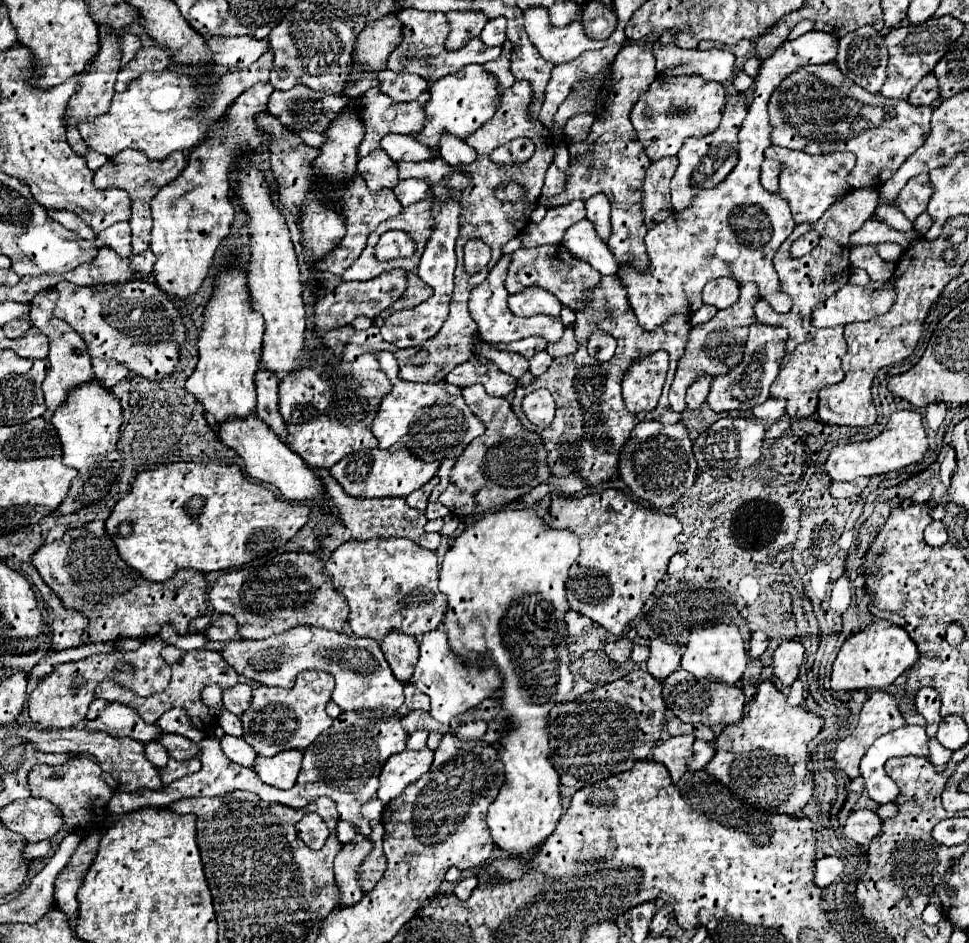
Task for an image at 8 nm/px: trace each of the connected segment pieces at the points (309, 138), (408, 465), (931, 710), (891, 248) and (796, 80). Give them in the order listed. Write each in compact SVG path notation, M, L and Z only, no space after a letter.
M296 130L296 134L302 138L302 142L318 148L324 142L324 134L316 134L316 132L306 132L306 130Z
M406 448L390 450L358 450L354 454L348 454L340 462L336 462L330 468L332 478L344 488L348 496L354 498L386 498L386 496L408 496L420 486L424 486L438 470L440 462L422 462L414 458Z
M934 688L918 690L918 694L916 694L916 710L926 720L926 724L924 724L926 734L930 738L934 738L936 730L938 730L938 724L942 720L942 716L940 716L940 694Z
M884 242L884 244L878 244L878 254L884 262L896 262L900 256L902 256L902 246L900 244L894 244L894 242Z
M834 62L824 66L802 66L790 76L782 80L782 84L774 90L768 102L770 128L772 128L772 144L802 150L806 154L828 154L838 150L850 150L856 154L856 166L850 172L850 186L876 186L876 176L880 182L886 182L904 160L914 154L930 134L930 116L932 108L928 106L912 106L910 102L882 98L880 94L870 94L864 88L856 86L846 78Z

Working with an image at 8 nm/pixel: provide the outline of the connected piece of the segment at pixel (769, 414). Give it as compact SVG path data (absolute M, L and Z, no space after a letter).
M768 398L766 402L762 402L762 404L754 406L754 408L752 408L752 414L754 414L754 418L756 418L756 420L766 422L766 424L772 424L772 422L776 422L778 418L782 418L782 416L786 414L784 406L786 406L786 402L784 402L784 400Z

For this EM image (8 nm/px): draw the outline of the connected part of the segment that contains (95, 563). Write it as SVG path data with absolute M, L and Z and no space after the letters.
M90 522L86 526L70 528L62 538L44 544L34 556L32 566L38 570L42 580L58 594L62 604L72 610L80 610L88 616L90 626L86 628L86 642L108 642L120 638L152 638L156 636L162 626L170 624L178 634L188 632L188 624L196 616L206 614L206 580L202 572L194 570L180 570L172 578L164 582L148 582L142 580L138 572L134 572L130 566L126 566L118 552L114 542L104 530L104 522Z

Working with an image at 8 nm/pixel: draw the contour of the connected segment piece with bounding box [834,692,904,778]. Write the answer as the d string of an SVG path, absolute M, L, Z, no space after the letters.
M874 692L874 694L868 698L868 702L862 706L860 720L858 720L854 732L852 732L850 736L846 736L846 738L836 746L834 762L838 764L838 768L840 768L842 772L846 772L848 778L860 776L860 770L858 770L860 760L862 760L864 752L872 746L872 742L874 742L878 736L882 736L882 734L886 734L886 732L890 732L890 730L896 730L896 728L900 728L900 726L904 726L904 718L902 718L902 714L900 714L900 710L898 710L898 704L896 704L894 696L890 696L890 694L886 694L886 692Z

